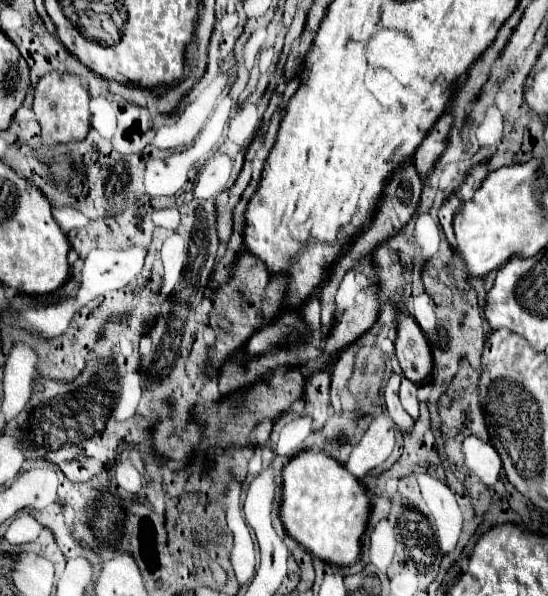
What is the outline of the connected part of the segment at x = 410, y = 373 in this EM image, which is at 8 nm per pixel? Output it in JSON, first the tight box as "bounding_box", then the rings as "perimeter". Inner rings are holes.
{"bounding_box":[394,312,432,384],"perimeter":[[[398,312],[394,346],[404,376],[416,384],[426,382],[432,372],[430,346],[416,320],[404,312]]]}

